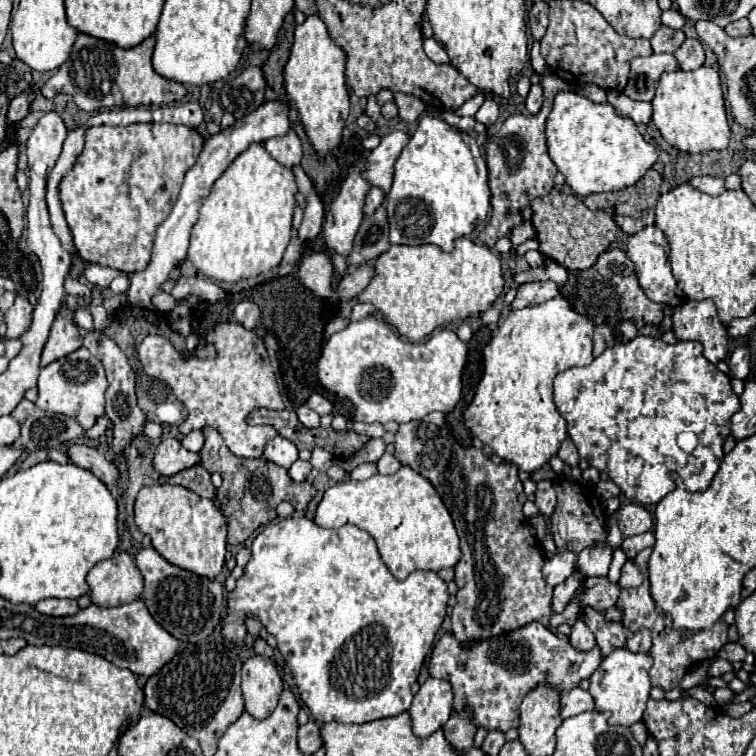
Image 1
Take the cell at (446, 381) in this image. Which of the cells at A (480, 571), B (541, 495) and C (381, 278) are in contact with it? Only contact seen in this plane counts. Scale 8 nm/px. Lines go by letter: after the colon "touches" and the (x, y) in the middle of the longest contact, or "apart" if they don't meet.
A: touches (424, 416)
B: apart
C: touches (404, 336)

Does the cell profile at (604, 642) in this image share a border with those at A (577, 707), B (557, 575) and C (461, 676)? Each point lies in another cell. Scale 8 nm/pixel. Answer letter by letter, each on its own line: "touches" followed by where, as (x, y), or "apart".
A: apart
B: apart
C: touches (599, 650)

